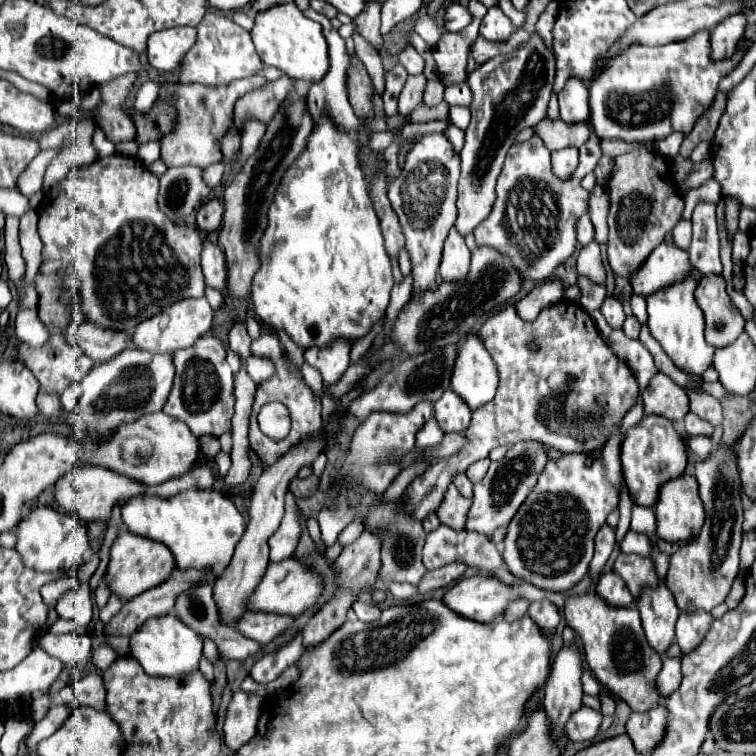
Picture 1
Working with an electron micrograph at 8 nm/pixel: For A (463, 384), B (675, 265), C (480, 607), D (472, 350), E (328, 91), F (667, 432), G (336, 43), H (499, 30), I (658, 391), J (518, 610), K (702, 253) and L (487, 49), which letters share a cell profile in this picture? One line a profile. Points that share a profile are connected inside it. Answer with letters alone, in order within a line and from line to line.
A D
B
C
E G
F
H
I
J
K
L

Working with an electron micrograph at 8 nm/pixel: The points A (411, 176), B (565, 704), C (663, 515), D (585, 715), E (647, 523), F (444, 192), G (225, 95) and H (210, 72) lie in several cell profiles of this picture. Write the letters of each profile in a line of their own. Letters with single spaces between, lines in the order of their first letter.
A F
B
C
D
E
G
H

